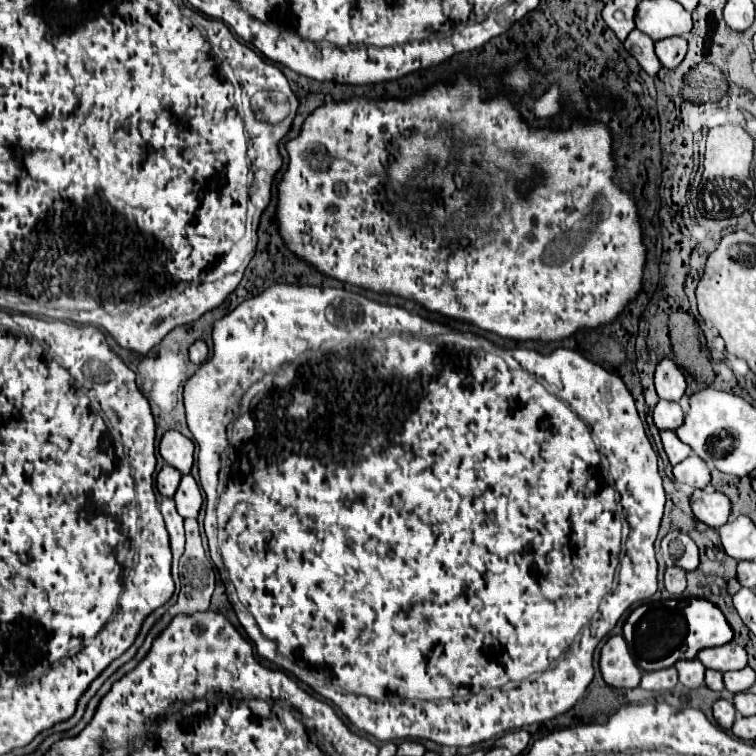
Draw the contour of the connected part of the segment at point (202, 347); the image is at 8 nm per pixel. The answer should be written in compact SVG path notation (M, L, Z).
M196 340L192 346L190 346L190 360L194 364L204 364L208 358L208 346L204 344L204 340Z

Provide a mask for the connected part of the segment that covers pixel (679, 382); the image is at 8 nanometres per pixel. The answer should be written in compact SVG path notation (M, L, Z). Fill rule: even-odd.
M662 358L658 362L654 384L656 384L658 396L662 400L672 400L672 402L678 402L686 390L686 378L672 358Z

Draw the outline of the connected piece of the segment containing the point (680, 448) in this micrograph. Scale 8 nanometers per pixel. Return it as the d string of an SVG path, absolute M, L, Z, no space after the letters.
M660 430L660 438L664 444L664 452L666 452L672 466L676 466L678 462L682 462L684 458L688 458L692 454L690 446L680 442L680 438L672 430Z

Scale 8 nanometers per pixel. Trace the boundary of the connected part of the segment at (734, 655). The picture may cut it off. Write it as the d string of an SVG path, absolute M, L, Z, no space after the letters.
M728 642L720 648L704 648L702 652L698 652L698 660L706 668L712 668L718 672L728 672L728 670L744 668L748 664L748 654L740 644Z

